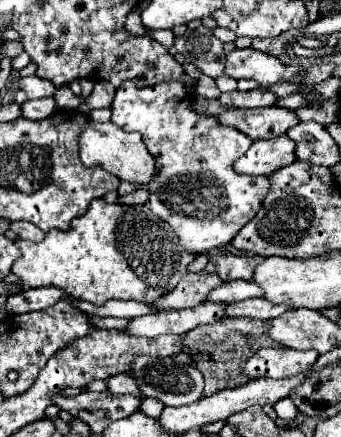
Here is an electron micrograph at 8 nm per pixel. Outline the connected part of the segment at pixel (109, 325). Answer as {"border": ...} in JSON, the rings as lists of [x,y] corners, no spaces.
{"border":[[[91,315],[91,319],[93,319],[95,327],[99,327],[99,329],[123,329],[127,325],[127,319],[111,319],[111,317],[99,319],[99,317],[93,317],[93,315]]]}

